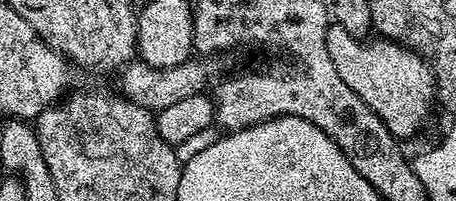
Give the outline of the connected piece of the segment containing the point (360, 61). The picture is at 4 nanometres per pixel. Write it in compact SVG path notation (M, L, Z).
M335 23L326 29L326 47L328 59L332 59L332 67L336 67L336 75L340 75L340 79L368 103L393 137L405 139L421 131L430 108L435 108L436 90L430 65L420 54L395 41L354 38Z

